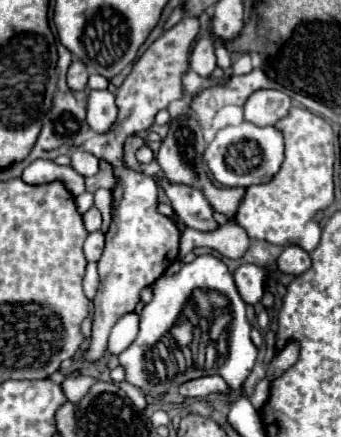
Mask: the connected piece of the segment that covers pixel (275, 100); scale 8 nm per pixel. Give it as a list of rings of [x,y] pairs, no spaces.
[[[257,89],[243,105],[245,119],[253,125],[267,127],[283,119],[291,109],[291,97],[277,89]]]

